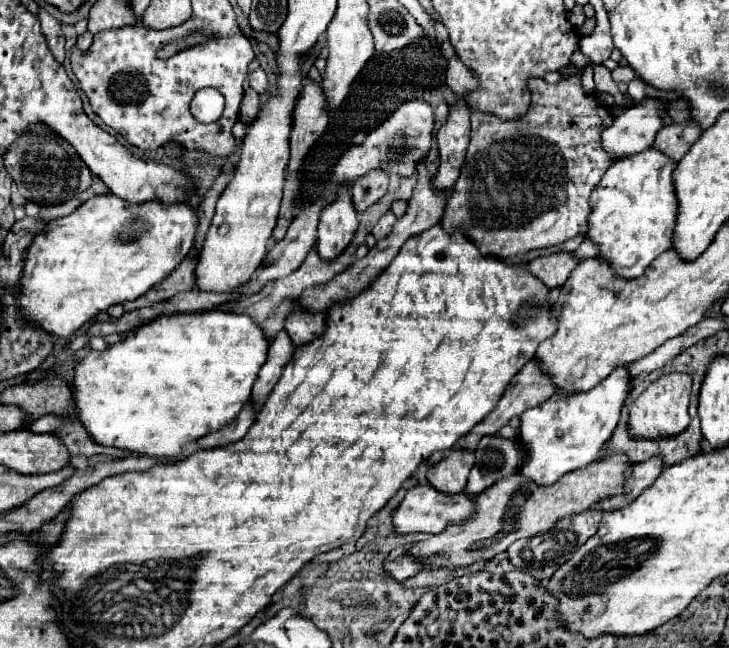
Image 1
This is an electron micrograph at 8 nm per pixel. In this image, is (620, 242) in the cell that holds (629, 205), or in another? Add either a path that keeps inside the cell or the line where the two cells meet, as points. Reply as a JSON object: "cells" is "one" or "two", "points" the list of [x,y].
{"cells":"one","points":[[628,225]]}

